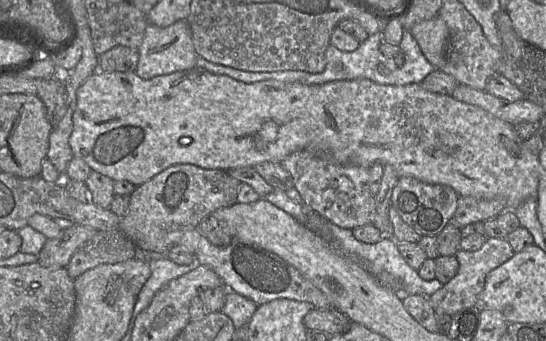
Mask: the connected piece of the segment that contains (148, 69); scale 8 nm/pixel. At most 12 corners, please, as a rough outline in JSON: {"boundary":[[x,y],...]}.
{"boundary":[[186,20],[148,23],[135,73],[144,80],[196,68]]}

